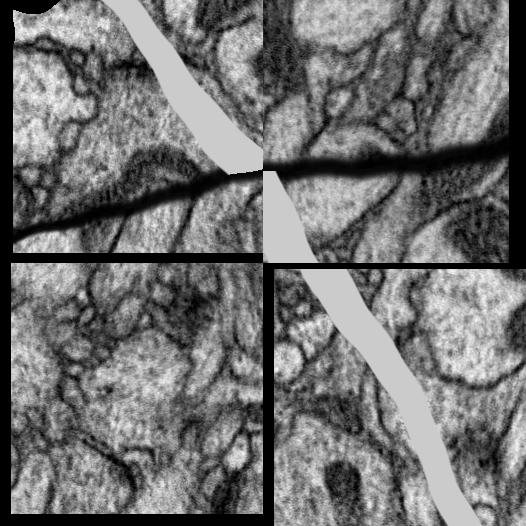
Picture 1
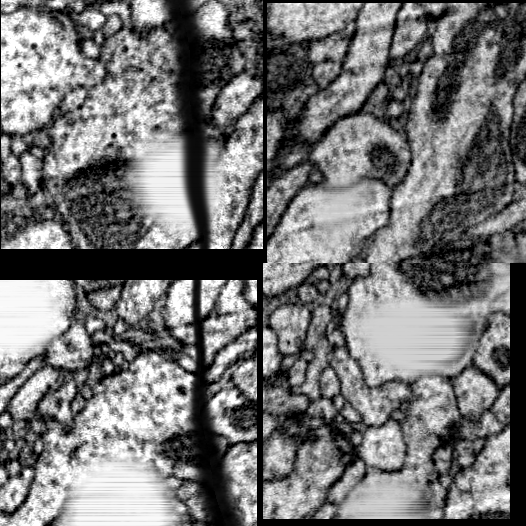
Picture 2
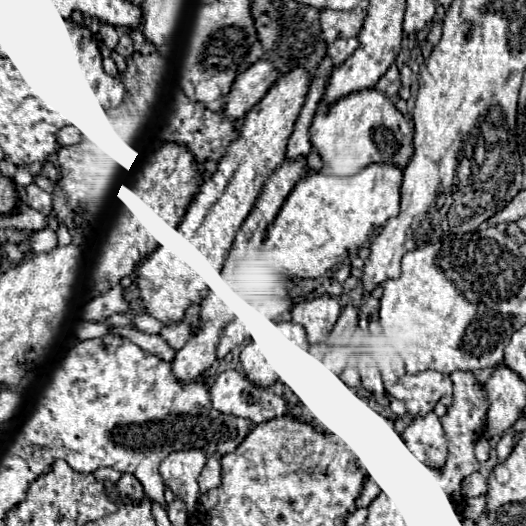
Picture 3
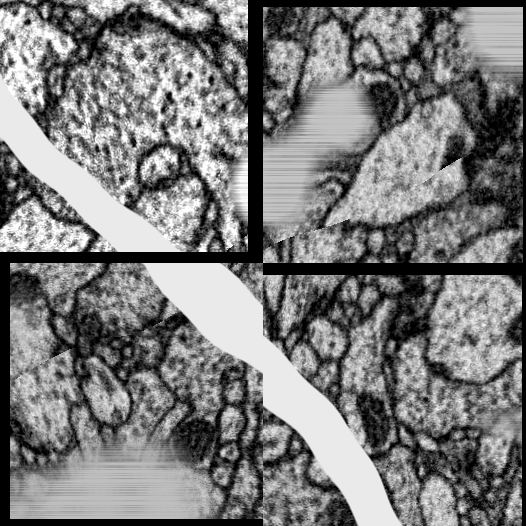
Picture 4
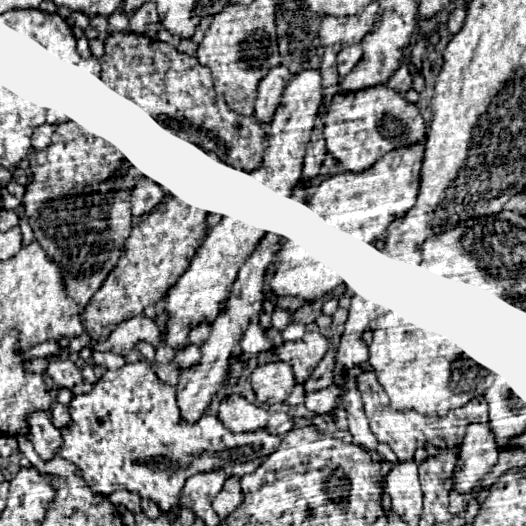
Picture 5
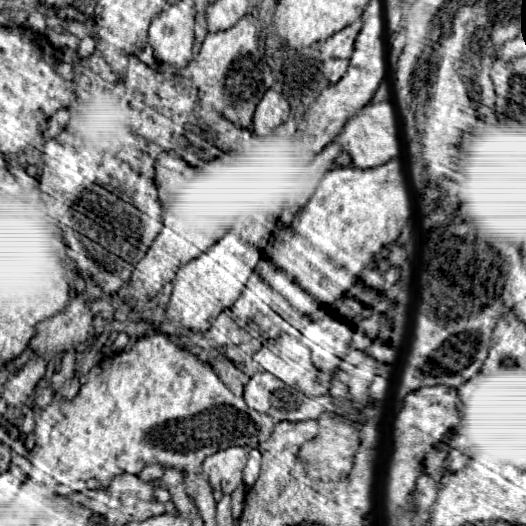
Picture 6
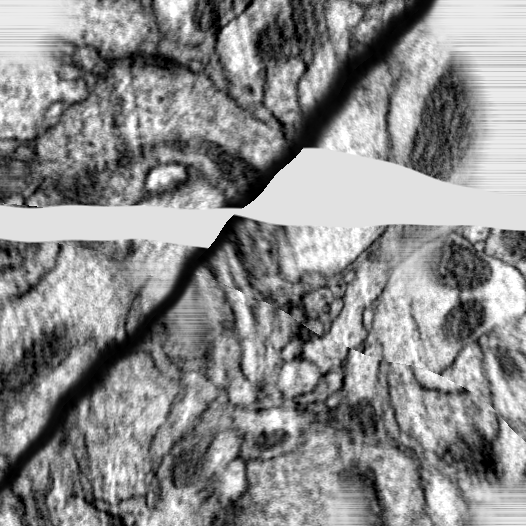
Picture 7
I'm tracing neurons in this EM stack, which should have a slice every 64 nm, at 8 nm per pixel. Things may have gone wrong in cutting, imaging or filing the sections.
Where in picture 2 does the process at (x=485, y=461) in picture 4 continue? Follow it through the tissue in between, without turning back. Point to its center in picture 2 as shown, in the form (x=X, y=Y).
(x=475, y=392)

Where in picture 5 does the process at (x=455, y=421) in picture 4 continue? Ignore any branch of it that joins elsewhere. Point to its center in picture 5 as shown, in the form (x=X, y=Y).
(x=403, y=432)

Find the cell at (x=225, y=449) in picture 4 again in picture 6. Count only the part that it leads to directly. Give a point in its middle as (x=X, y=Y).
(x=251, y=471)

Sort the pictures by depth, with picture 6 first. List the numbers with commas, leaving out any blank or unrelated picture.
6, 2, 3, 5, 1, 7, 4

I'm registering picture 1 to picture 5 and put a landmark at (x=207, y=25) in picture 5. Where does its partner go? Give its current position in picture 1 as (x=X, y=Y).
(x=215, y=37)

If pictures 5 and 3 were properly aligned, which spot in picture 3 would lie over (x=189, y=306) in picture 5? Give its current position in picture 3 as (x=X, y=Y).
(x=176, y=280)

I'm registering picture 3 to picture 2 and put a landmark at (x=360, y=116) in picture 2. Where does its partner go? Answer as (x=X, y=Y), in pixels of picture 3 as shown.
(x=371, y=97)

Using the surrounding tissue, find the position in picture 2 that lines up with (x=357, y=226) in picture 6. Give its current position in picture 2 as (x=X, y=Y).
(x=327, y=242)

